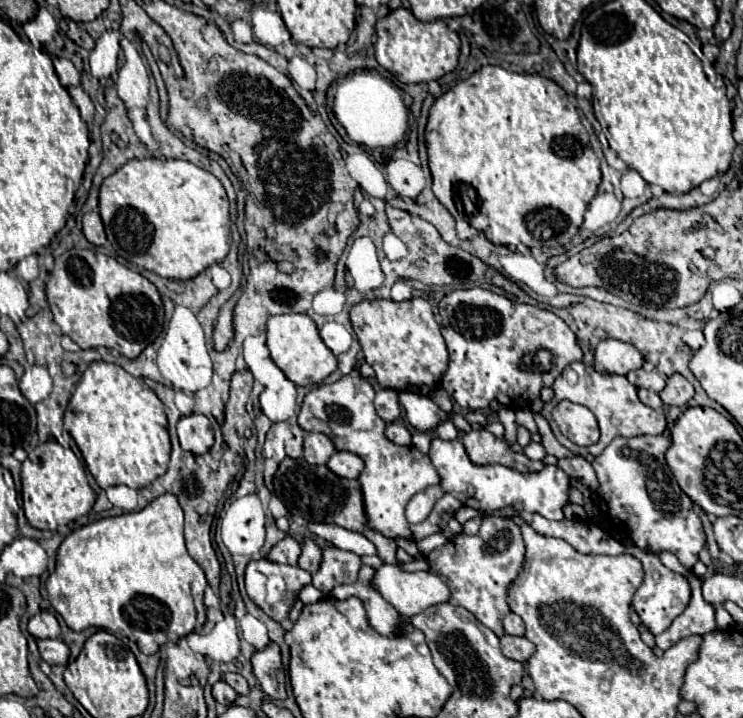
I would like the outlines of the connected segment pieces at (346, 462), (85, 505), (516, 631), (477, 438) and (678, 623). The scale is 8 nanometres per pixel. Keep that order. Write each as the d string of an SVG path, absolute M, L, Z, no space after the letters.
M338 451L330 457L328 461L328 469L332 473L336 473L338 477L346 477L346 479L358 479L358 475L364 469L364 463L358 455L352 455L348 451Z
M46 441L28 451L28 459L22 463L22 507L26 519L36 529L56 531L58 525L68 525L76 517L86 515L94 505L94 491L88 485L86 469L72 453L56 441Z
M508 613L506 617L504 617L504 631L508 633L508 635L524 635L524 621L516 615L516 613Z
M474 429L464 435L464 447L472 463L476 465L490 465L500 463L504 467L512 467L522 473L536 473L544 469L542 461L532 461L526 455L514 453L504 439L494 437L486 429Z
M698 577L690 579L690 587L692 587L692 599L688 607L672 621L672 625L664 633L656 637L656 645L660 649L670 649L674 643L678 643L688 635L704 635L716 629L714 607L712 603L704 601L700 593L700 579Z

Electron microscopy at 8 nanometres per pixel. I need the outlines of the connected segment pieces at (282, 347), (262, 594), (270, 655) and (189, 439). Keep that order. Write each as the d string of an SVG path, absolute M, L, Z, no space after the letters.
M288 313L270 317L266 323L266 347L270 349L270 359L298 387L320 383L338 367L334 353L324 345L318 335L316 323L308 315Z
M258 559L258 561L250 561L246 567L246 593L248 597L274 621L282 621L288 617L298 593L302 587L312 583L312 575L304 569L300 569L298 565L280 565L280 563L272 563L268 559Z
M270 643L252 655L252 671L260 683L260 689L270 699L286 699L286 675L282 671L280 647L276 643Z
M186 415L180 417L178 421L178 437L180 437L180 445L184 451L190 453L208 453L208 449L214 443L214 431L210 427L210 421L206 415Z

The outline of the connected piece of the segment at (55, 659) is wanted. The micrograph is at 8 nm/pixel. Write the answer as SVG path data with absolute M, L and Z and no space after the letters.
M42 639L38 641L38 651L48 665L66 665L70 655L70 649L62 639Z

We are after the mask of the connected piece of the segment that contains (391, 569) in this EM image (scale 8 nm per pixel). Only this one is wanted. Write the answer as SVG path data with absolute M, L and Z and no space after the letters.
M382 565L376 569L374 583L384 599L404 615L422 613L450 599L450 589L432 571L406 573L394 565Z

